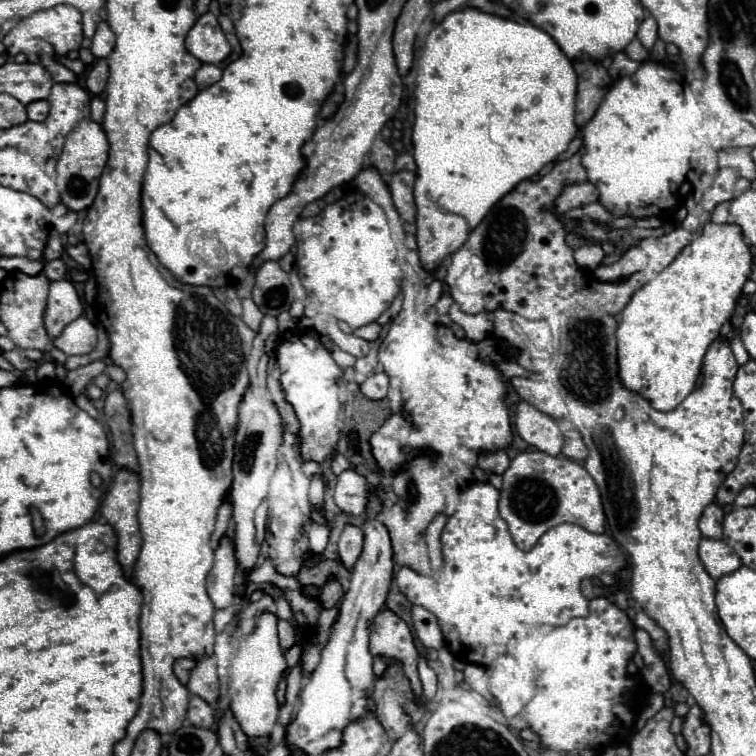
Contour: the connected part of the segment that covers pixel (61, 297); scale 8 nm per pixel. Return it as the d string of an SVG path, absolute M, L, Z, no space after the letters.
M60 279L50 283L48 307L46 307L46 331L54 339L58 337L68 323L78 319L84 313L84 305L78 297L78 291L70 279Z

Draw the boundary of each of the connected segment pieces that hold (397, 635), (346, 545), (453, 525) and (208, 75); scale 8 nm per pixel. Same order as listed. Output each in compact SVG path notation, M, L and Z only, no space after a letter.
M384 609L376 615L374 629L370 633L370 651L374 655L374 673L382 675L390 659L400 659L404 663L404 671L412 683L414 693L422 699L422 685L418 679L418 651L412 641L412 633L408 625L394 615L392 611Z
M346 525L340 541L338 541L338 553L340 553L340 561L346 569L352 569L354 563L358 561L360 553L362 553L362 545L364 545L364 533L362 529L354 527L354 525Z
M474 481L462 499L460 513L480 513L482 521L494 525L496 537L490 541L476 541L468 539L464 531L458 527L458 515L450 517L444 531L442 531L442 555L444 555L444 567L442 571L434 573L432 577L418 575L410 571L408 567L400 567L396 573L398 589L410 599L412 605L420 605L436 615L438 625L442 629L446 647L452 651L452 655L464 663L476 663L476 665L490 665L496 655L510 653L514 639L522 639L530 633L532 627L538 625L566 625L574 617L582 617L588 611L588 601L580 591L580 581L598 577L602 571L608 573L620 573L626 567L626 555L618 547L618 543L610 535L598 535L590 533L580 525L562 523L552 529L548 529L538 543L530 551L522 551L516 547L516 543L510 537L506 521L498 515L498 499L500 493L490 483L478 483Z
M202 65L196 73L196 85L198 89L206 89L208 85L216 83L222 77L222 69L216 65Z

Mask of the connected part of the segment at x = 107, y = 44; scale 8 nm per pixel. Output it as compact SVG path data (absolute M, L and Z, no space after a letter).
M100 21L98 27L96 27L96 33L92 37L92 53L94 57L102 59L102 57L108 57L114 49L114 33L110 31L108 23L106 21Z

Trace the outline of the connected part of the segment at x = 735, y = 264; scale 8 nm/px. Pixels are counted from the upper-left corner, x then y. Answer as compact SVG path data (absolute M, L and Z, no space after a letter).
M704 223L696 239L690 241L662 273L638 289L618 317L618 365L624 387L646 397L658 411L672 411L678 407L696 387L708 345L720 337L720 327L732 317L738 295L750 273L752 255L742 229L734 223Z

